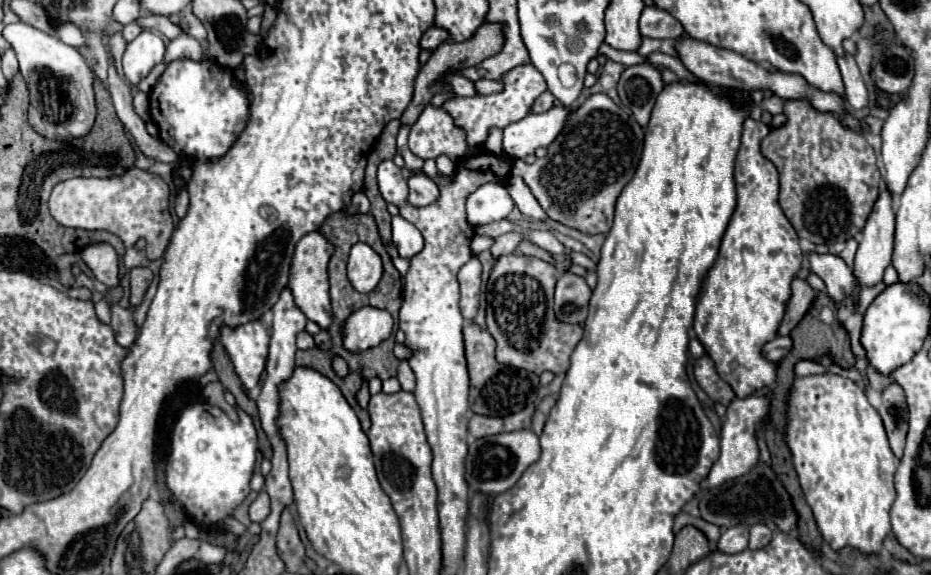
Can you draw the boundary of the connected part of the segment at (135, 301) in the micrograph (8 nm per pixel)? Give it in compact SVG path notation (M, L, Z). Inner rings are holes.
M133 267L129 271L129 279L131 279L131 309L133 309L143 301L143 295L149 283L153 281L153 271L149 267Z

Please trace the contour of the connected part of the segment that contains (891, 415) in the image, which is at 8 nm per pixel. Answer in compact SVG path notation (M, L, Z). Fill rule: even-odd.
M897 383L889 385L883 391L883 405L879 407L879 415L883 419L891 451L897 459L901 459L907 429L909 429L909 425L907 425L909 411L907 411L907 405L905 405L905 393Z

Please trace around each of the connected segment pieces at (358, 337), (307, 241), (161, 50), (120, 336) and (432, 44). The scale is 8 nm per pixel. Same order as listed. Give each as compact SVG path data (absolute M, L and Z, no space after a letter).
M363 307L347 321L353 325L353 337L345 337L345 347L349 351L365 351L367 347L375 347L387 339L393 329L393 317L375 307Z
M303 235L295 247L293 267L289 277L289 287L295 297L297 307L305 313L309 321L315 321L321 329L331 325L331 303L329 303L329 283L327 283L327 259L331 257L331 243L323 235Z
M143 31L137 35L125 49L123 55L123 73L127 81L137 87L141 79L149 75L149 71L163 61L165 55L165 43L159 35L151 31Z
M119 305L111 307L111 327L115 331L117 343L123 347L131 347L137 339L137 325L133 321L133 315L129 309L123 309Z
M431 27L431 29L427 29L427 31L423 33L419 45L421 45L421 49L425 49L425 51L433 51L437 45L441 45L441 43L445 43L445 41L447 41L447 31L439 31L437 27Z

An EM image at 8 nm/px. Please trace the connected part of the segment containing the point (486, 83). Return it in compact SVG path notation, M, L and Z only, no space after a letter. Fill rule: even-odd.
M480 79L475 82L475 89L480 95L488 95L500 92L503 89L503 84L501 81Z

